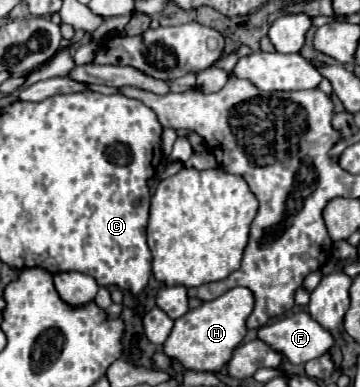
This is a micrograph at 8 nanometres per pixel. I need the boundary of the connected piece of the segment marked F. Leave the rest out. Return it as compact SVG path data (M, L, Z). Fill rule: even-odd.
M305 311L289 313L259 327L257 339L279 351L293 365L321 357L335 343L331 333Z

